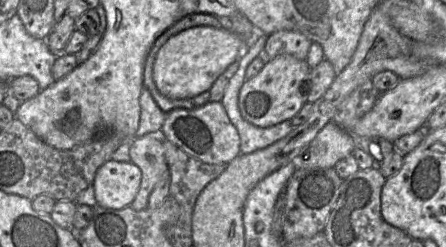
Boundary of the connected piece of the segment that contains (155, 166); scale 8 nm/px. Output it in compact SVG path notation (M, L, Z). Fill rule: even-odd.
M162 132L134 138L130 143L130 162L142 172L139 191L131 204L136 211L147 209L149 196L162 176L169 171L163 145Z

